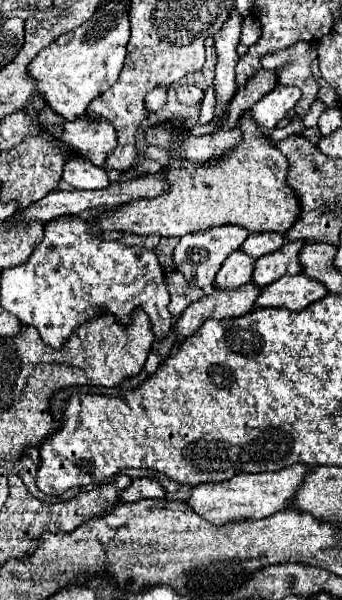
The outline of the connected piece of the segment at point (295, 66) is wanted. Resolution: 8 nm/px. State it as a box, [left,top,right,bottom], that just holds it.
[262,42,318,116]

